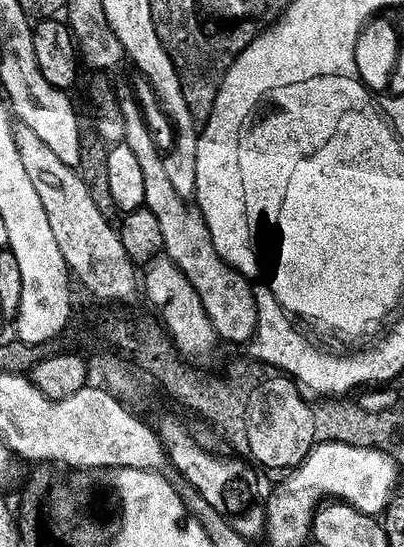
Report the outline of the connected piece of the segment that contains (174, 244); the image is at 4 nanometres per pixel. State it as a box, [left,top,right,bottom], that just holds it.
[119,94,258,346]

